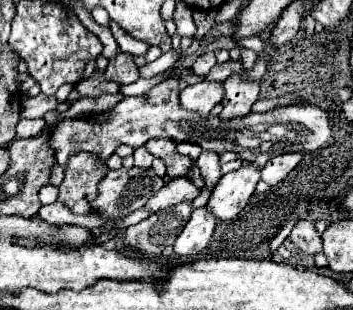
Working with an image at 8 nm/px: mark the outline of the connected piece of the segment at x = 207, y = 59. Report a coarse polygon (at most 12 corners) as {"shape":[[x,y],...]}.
{"shape":[[202,53],[192,65],[196,75],[206,75],[216,65],[214,53]]}

